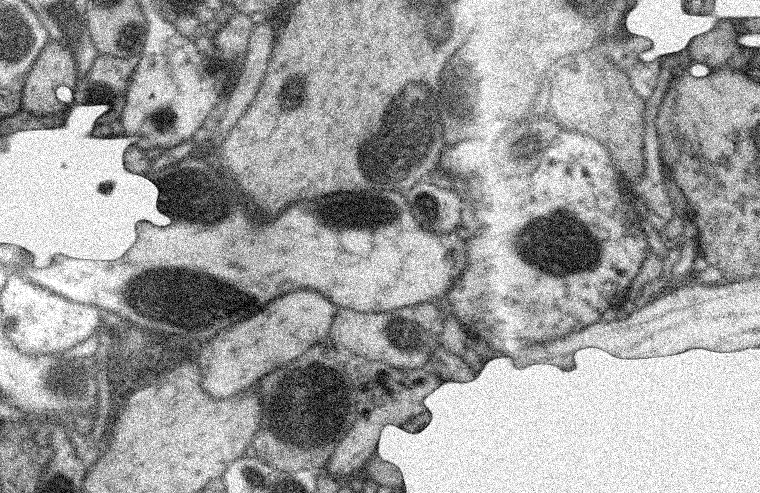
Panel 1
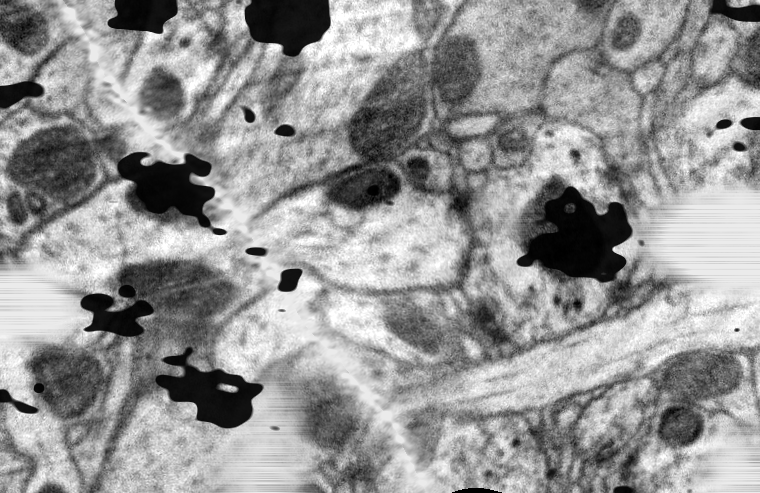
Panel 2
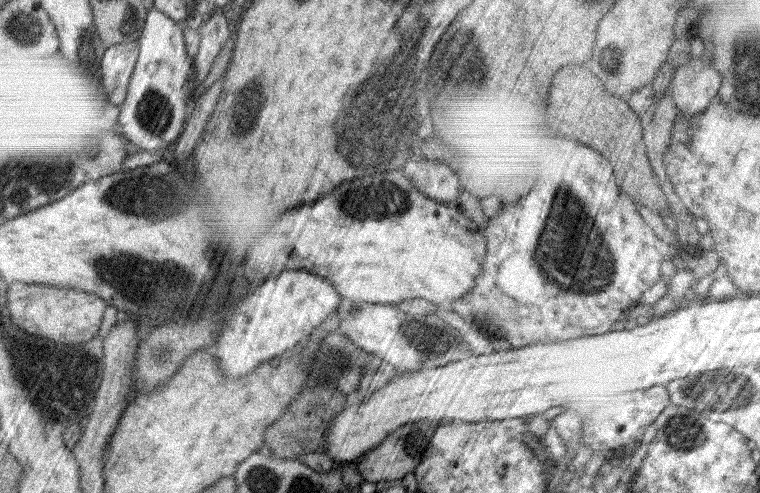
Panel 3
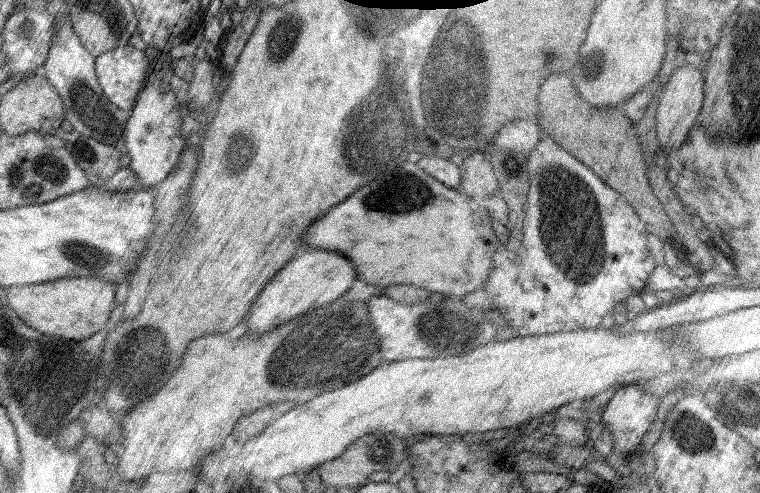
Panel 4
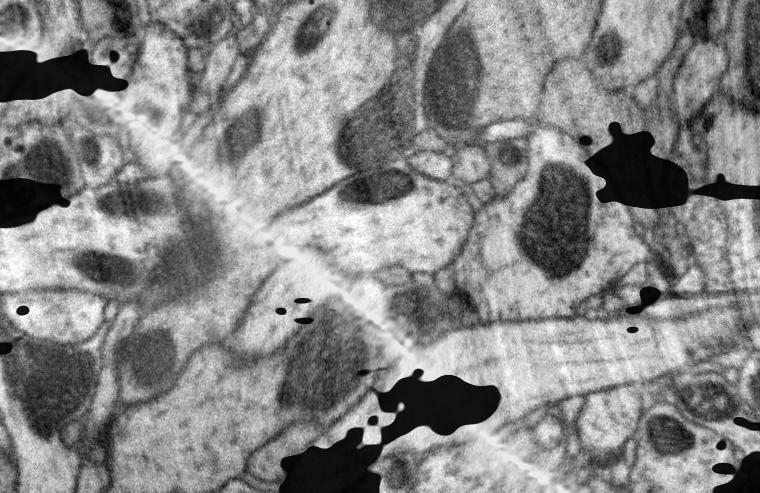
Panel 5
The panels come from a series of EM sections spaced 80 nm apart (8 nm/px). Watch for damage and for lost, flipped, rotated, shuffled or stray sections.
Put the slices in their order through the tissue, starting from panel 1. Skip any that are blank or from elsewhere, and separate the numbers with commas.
1, 2, 3, 5, 4

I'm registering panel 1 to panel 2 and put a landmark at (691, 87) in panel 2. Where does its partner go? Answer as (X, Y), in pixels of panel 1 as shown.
(689, 92)

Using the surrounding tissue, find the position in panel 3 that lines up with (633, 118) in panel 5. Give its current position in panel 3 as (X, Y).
(631, 128)

